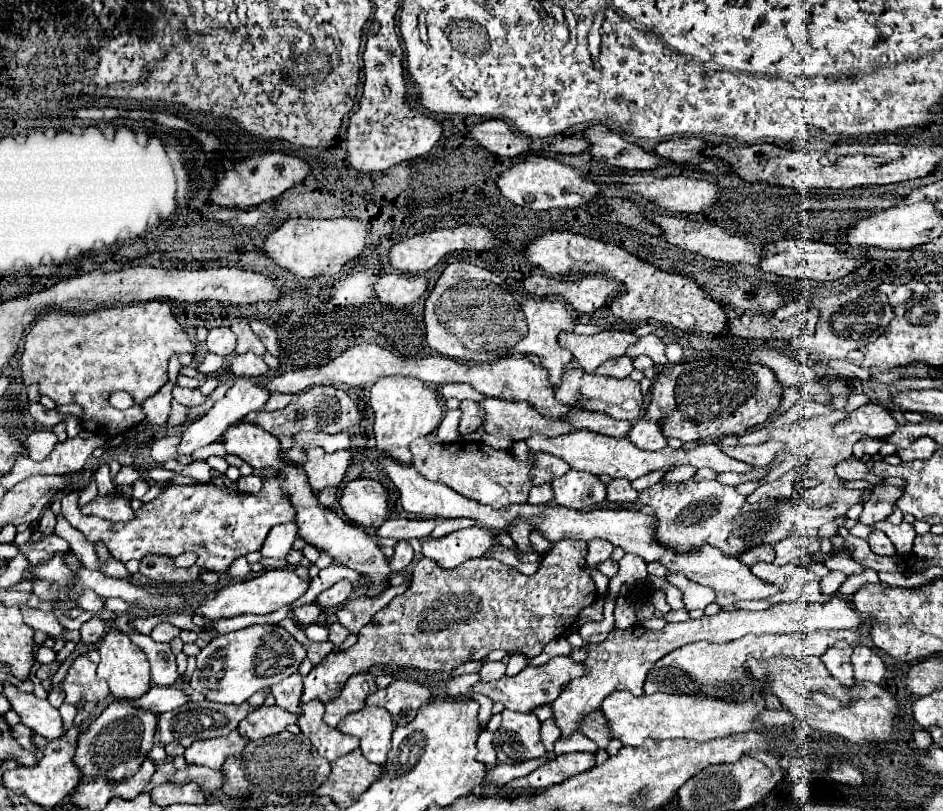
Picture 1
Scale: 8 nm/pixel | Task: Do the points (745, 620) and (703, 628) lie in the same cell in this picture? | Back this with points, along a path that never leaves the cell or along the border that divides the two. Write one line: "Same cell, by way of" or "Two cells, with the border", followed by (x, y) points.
Same cell, by way of (724, 626)

